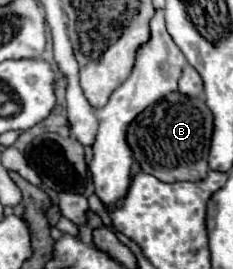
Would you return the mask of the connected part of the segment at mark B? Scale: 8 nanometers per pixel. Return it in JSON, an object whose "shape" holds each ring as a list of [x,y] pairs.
{"shape":[[[180,92],[146,108],[128,128],[128,144],[142,172],[162,182],[196,182],[208,174],[208,148],[212,138],[212,112],[200,98],[188,98]]]}

